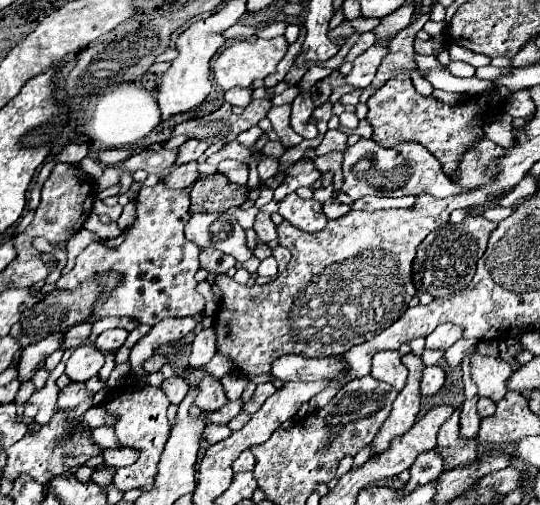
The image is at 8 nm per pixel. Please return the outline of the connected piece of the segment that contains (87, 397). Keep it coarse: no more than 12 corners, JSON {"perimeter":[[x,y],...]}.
{"perimeter":[[69,383],[59,393],[59,409],[71,409],[73,425],[93,407],[85,383]]}

